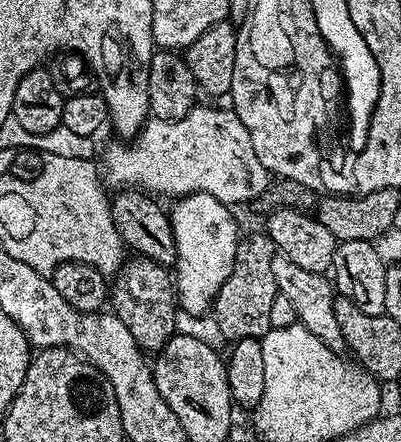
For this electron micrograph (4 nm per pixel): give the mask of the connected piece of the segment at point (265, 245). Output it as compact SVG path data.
M264 233L249 235L246 239L244 236L238 242L231 277L223 281L223 289L219 289L211 308L212 318L219 325L222 340L260 339L271 330L271 304L279 293L275 277L271 274L271 261L277 254L278 249L271 237Z

